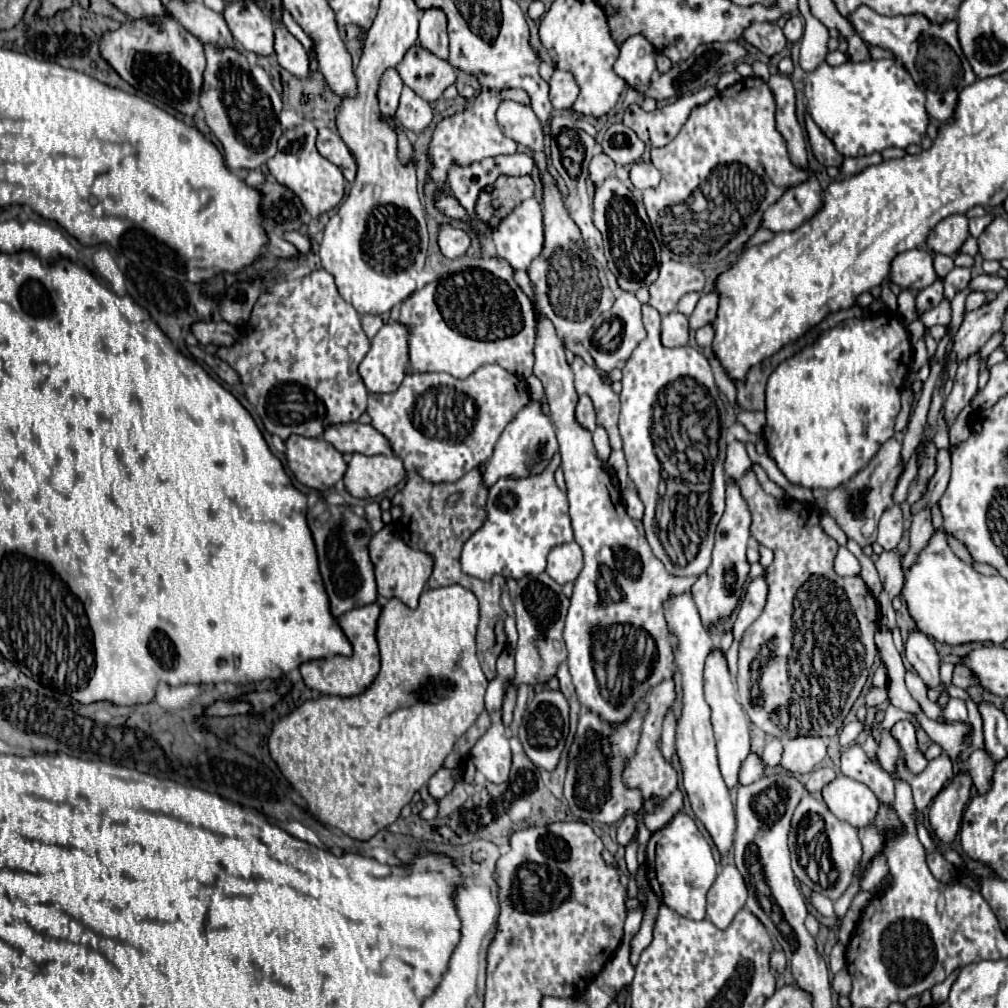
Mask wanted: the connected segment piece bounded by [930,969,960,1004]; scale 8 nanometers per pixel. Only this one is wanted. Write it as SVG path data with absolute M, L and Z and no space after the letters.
M959 969L953 971L947 977L947 979L945 981L935 985L930 990L931 996L932 996L932 1000L933 1000L933 1002L935 1004L940 1004L940 1003L943 1003L944 1001L947 1000L947 997L948 997L950 989L951 989L951 985L953 984L955 979L958 977L959 973L960 973Z

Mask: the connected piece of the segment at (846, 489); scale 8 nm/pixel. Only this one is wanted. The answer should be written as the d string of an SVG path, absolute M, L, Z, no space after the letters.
M889 439L863 471L859 471L855 477L851 477L841 487L827 491L825 497L819 499L819 505L821 505L823 513L827 513L829 517L833 517L837 521L837 525L845 531L845 535L849 539L853 539L861 547L871 545L875 541L875 535L865 537L861 533L861 529L867 521L879 521L883 511L887 511L889 507L895 505L893 491L895 491L897 479L901 477L903 469L905 469L905 463L901 463L901 443L897 439Z

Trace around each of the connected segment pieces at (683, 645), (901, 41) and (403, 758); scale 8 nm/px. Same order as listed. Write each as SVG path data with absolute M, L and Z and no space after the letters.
M689 593L671 597L665 603L665 617L669 621L671 631L677 635L677 641L679 641L677 653L675 653L675 665L683 673L683 713L677 723L677 743L675 743L679 759L681 759L681 767L683 767L683 787L689 797L693 813L709 831L721 857L725 857L733 845L735 809L729 797L729 787L725 785L719 771L717 749L715 749L715 739L713 739L713 729L709 719L711 711L703 699L703 663L715 645L709 631L703 627L699 611Z
M867 5L857 7L849 15L849 23L853 25L855 33L869 45L883 47L891 51L897 59L897 63L903 63L903 67L911 73L913 81L921 91L925 91L925 107L929 117L939 119L941 123L949 121L955 111L955 103L959 97L959 91L965 85L971 85L977 77L973 69L969 67L969 61L965 59L959 39L957 39L957 21L951 19L949 23L929 23L925 15L897 15L897 17L885 17L873 11Z
M449 585L449 587L439 587L439 589L425 589L423 595L421 595L421 599L419 599L417 609L409 609L399 599L389 599L389 603L381 611L379 627L377 627L377 641L379 641L379 649L381 649L381 671L375 677L375 681L371 683L371 687L367 691L363 691L361 695L355 695L355 697L321 695L319 699L305 701L301 707L297 707L287 717L283 717L273 727L273 733L269 737L271 757L279 765L281 773L285 775L285 779L307 801L311 813L321 823L331 825L331 827L337 827L345 835L353 837L353 839L365 841L365 839L373 837L377 831L389 827L399 817L401 809L411 801L411 797L423 785L427 785L427 781L443 767L443 761L449 755L449 751L453 749L455 741L477 721L479 713L483 711L483 697L485 697L485 689L487 689L487 677L483 675L481 665L479 665L479 659L477 659L477 653L475 653L475 631L477 631L477 623L479 623L477 597L471 591L467 591L465 587L461 587L461 585Z

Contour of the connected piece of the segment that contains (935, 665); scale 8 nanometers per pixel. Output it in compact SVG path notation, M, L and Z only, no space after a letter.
M919 631L909 633L909 639L905 641L905 657L927 687L933 689L933 687L941 685L941 677L939 677L941 657L937 655L937 651L927 635L923 635Z

